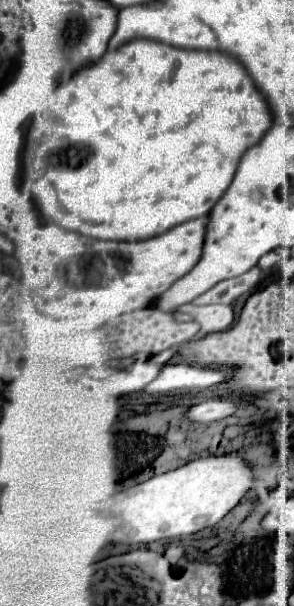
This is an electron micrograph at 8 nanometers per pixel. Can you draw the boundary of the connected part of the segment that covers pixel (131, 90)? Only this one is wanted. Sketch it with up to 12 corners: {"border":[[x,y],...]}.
{"border":[[132,39],[26,137],[42,215],[208,215],[274,125],[222,51]]}

